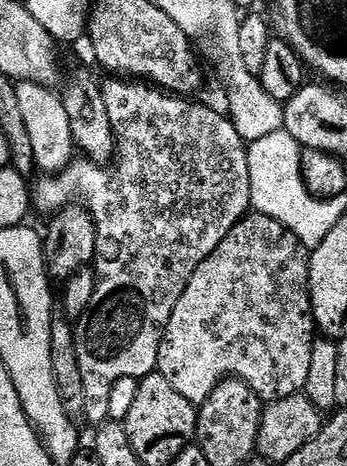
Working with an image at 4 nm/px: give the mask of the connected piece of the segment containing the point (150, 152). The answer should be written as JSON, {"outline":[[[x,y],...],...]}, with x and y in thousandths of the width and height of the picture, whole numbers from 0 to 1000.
{"outline":[[[375,167],[317,170],[323,172],[311,174],[308,180],[303,176],[291,182],[291,191],[300,221],[311,227],[311,247],[320,253],[323,279],[337,309],[334,341],[323,356],[271,352],[251,339],[216,339],[202,345],[202,354],[184,367],[112,376],[92,395],[92,446],[101,457],[159,459],[179,446],[190,446],[228,429],[274,472],[277,541],[265,567],[277,577],[280,609],[265,648],[245,674],[222,687],[213,708],[219,760],[231,768],[231,803],[242,803],[251,843],[262,852],[282,848],[294,852],[285,858],[259,854],[248,863],[248,901],[256,908],[265,906],[262,912],[271,914],[297,908],[314,895],[317,882],[303,852],[317,848],[317,833],[326,824],[346,820],[346,811],[406,815],[409,809],[432,805],[452,792],[467,721],[496,682],[496,665],[507,665],[507,648],[519,648],[519,631],[530,631],[553,588],[565,588],[565,571],[576,571],[576,562],[588,562],[588,554],[599,554],[599,545],[611,545],[611,536],[622,536],[622,528],[634,528],[634,519],[646,519],[646,511],[657,511],[657,502],[715,461],[726,446],[720,436],[720,376],[715,373],[715,309],[683,285],[680,270],[671,268],[648,238],[625,240],[622,234],[602,232],[594,223],[545,223],[550,219],[545,212],[470,195],[464,189],[435,185],[421,176],[389,176]]]}

